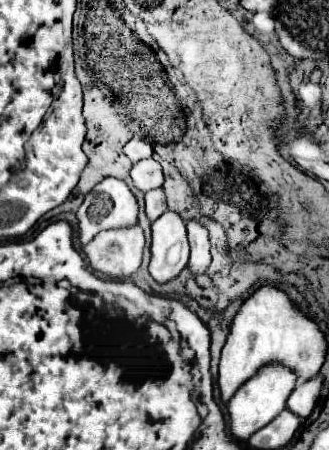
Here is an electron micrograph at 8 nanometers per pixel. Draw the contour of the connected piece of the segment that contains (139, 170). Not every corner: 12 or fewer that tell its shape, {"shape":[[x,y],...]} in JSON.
{"shape":[[153,159],[133,165],[133,185],[143,193],[163,185]]}

